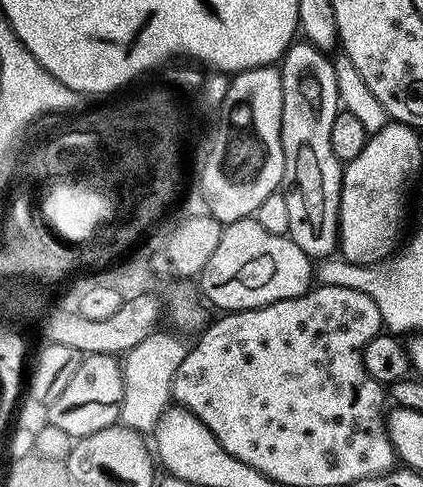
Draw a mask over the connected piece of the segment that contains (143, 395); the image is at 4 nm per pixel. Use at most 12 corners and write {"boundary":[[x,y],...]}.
{"boundary":[[155,331],[122,361],[121,424],[146,431],[171,402],[187,341]]}

